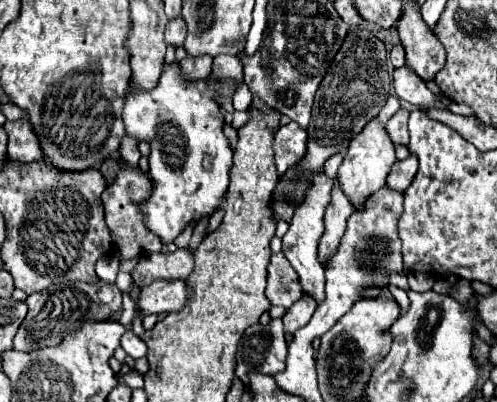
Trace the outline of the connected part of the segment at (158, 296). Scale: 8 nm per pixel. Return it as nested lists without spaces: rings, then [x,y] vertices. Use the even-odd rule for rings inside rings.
[[[155,280],[155,284],[149,284],[141,288],[137,298],[137,308],[141,312],[141,318],[149,314],[169,314],[177,312],[187,302],[187,286],[181,280]]]

